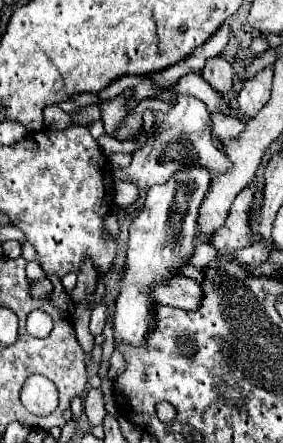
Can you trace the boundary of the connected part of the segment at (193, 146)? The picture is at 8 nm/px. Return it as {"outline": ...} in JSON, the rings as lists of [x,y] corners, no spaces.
{"outline":[[[180,94],[180,98],[176,100],[176,104],[170,112],[166,112],[166,114],[156,112],[154,116],[156,116],[156,128],[158,130],[140,150],[134,152],[132,164],[128,168],[114,170],[114,174],[112,174],[114,180],[134,184],[140,190],[140,194],[144,196],[150,186],[166,182],[174,172],[182,170],[184,166],[202,164],[202,166],[210,168],[212,174],[222,174],[230,168],[230,162],[226,162],[224,152],[216,150],[212,144],[210,112],[202,100],[188,96],[188,94]]]}

